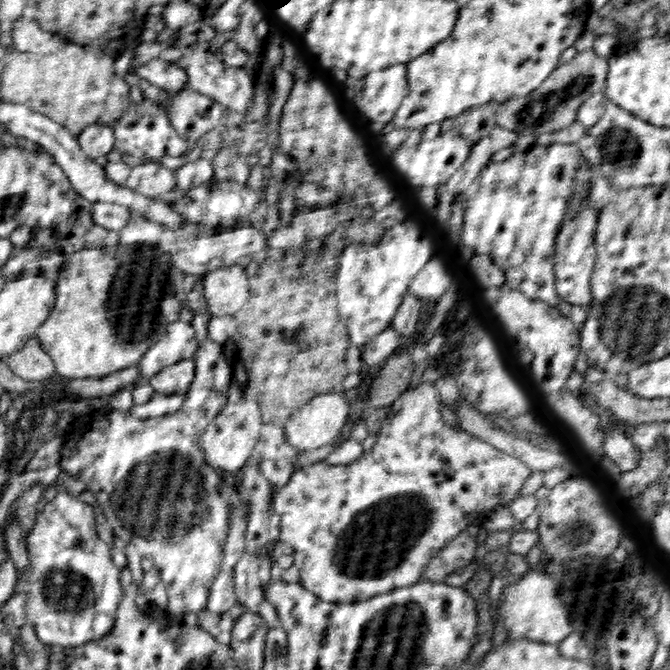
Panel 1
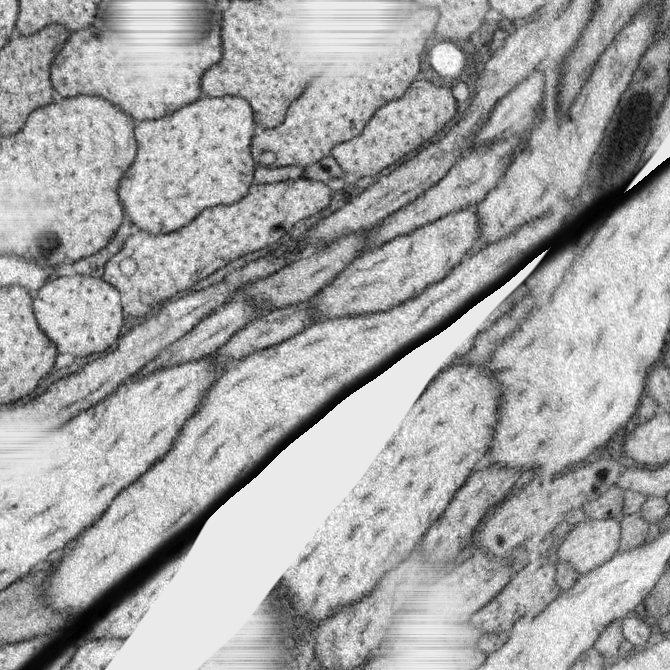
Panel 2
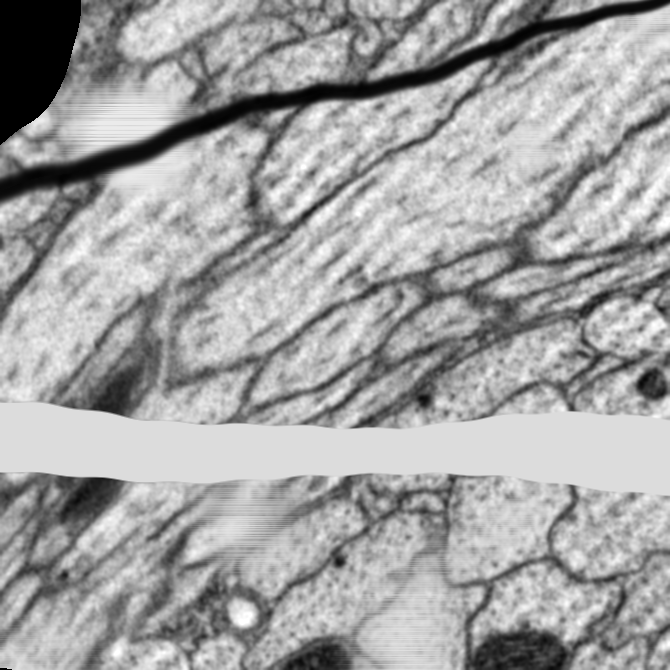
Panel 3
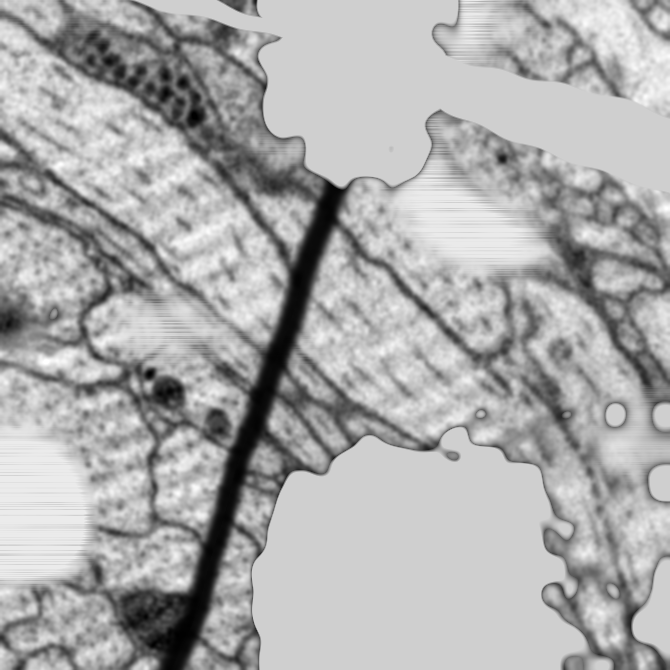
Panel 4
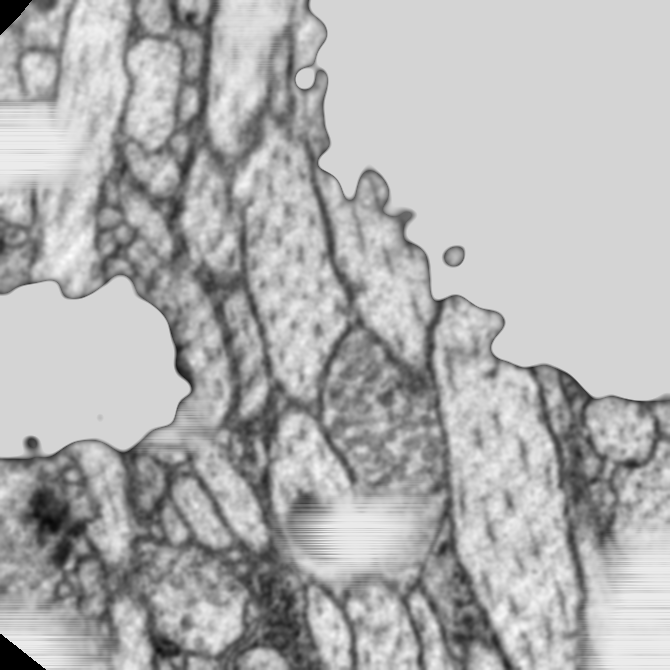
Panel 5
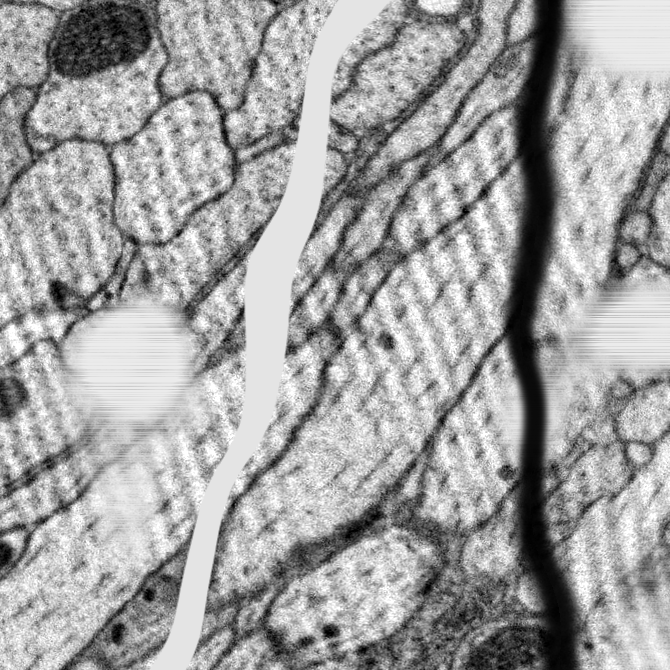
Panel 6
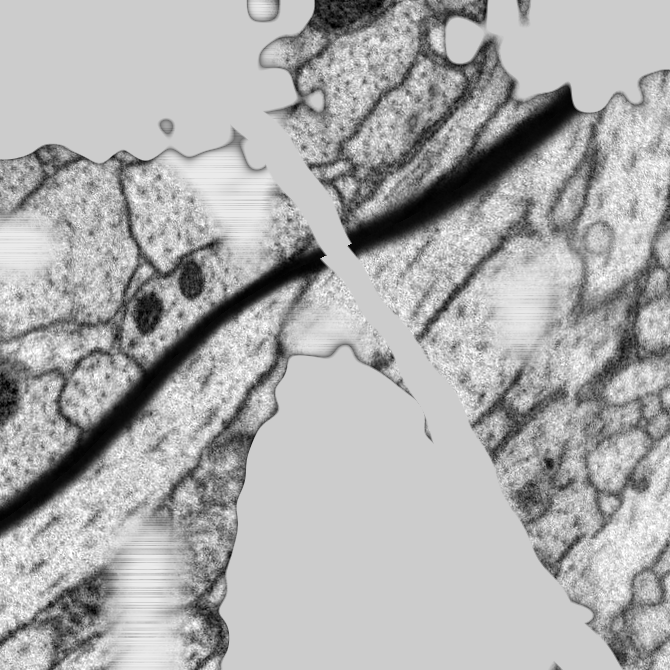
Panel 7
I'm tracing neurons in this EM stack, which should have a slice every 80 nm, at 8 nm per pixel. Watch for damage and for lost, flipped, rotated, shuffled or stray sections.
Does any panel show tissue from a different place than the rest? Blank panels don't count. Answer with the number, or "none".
1

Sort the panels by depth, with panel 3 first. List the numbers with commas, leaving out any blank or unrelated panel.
3, 2, 6, 4, 7, 5

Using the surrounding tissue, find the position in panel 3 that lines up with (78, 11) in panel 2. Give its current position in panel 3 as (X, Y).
(585, 663)

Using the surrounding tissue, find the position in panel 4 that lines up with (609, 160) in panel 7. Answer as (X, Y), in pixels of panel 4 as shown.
(593, 422)

